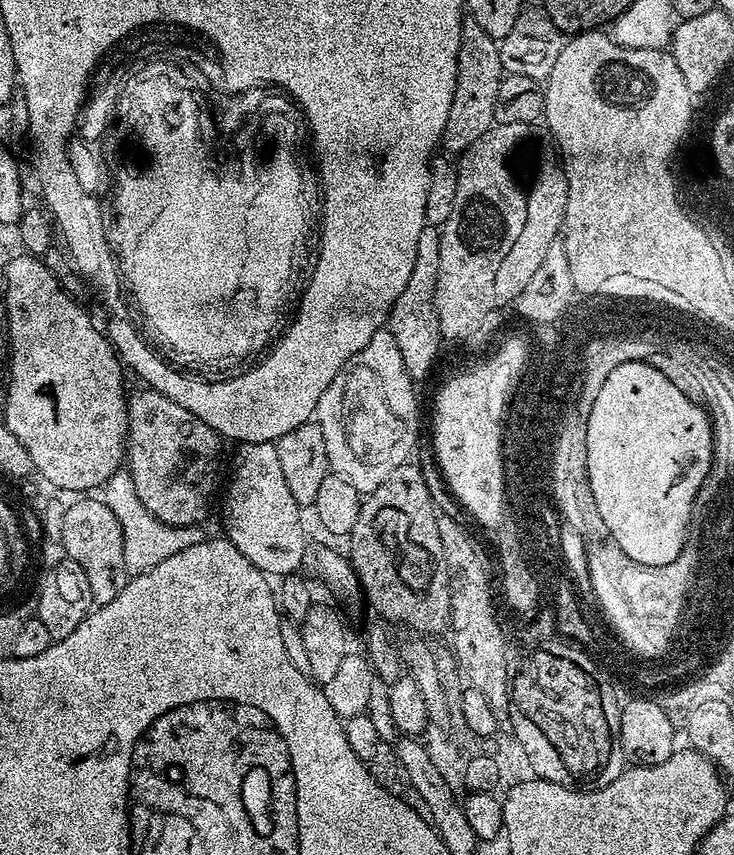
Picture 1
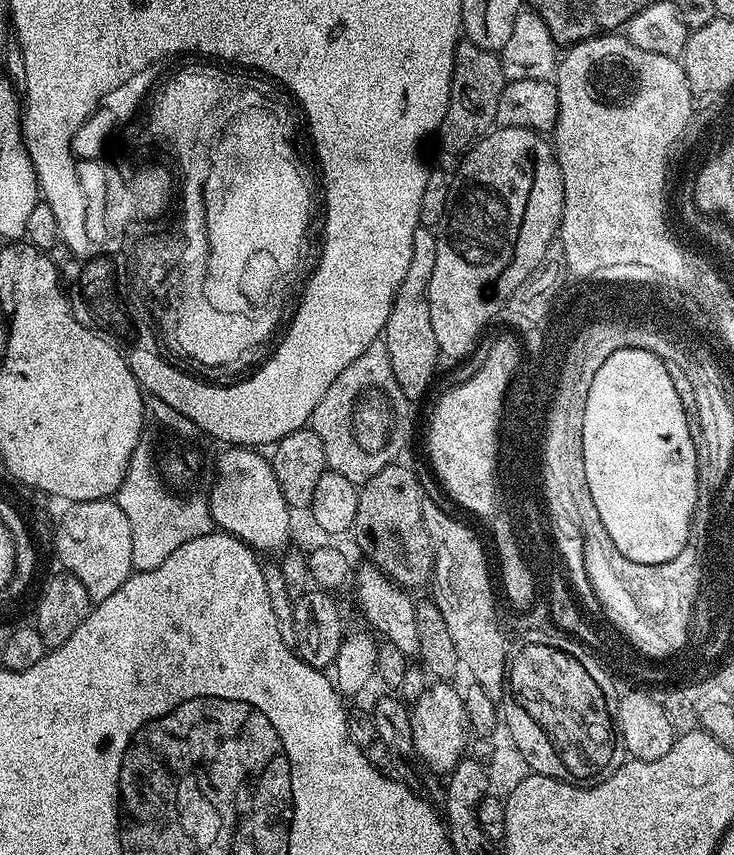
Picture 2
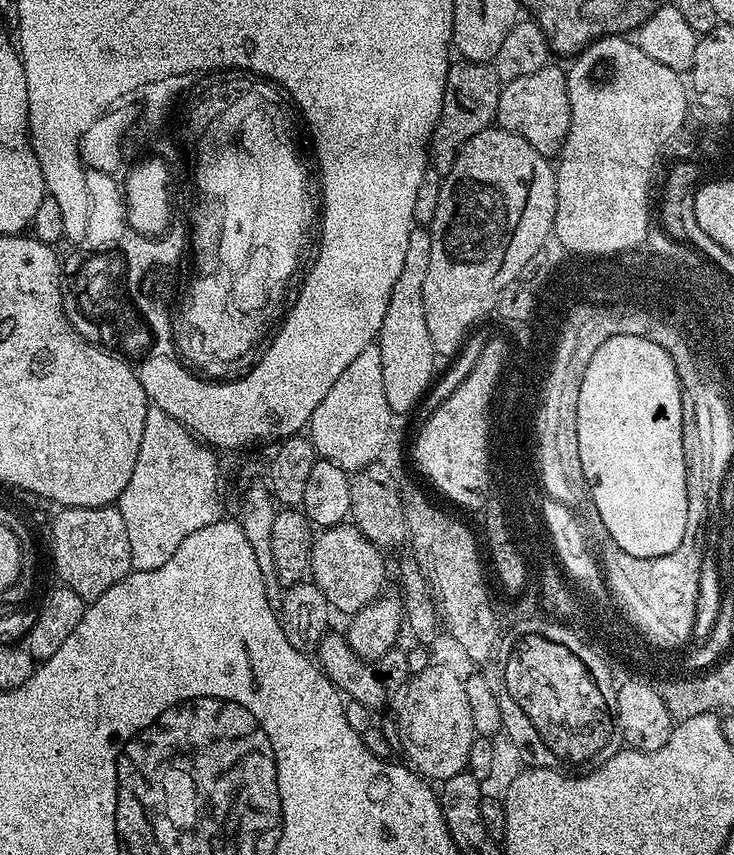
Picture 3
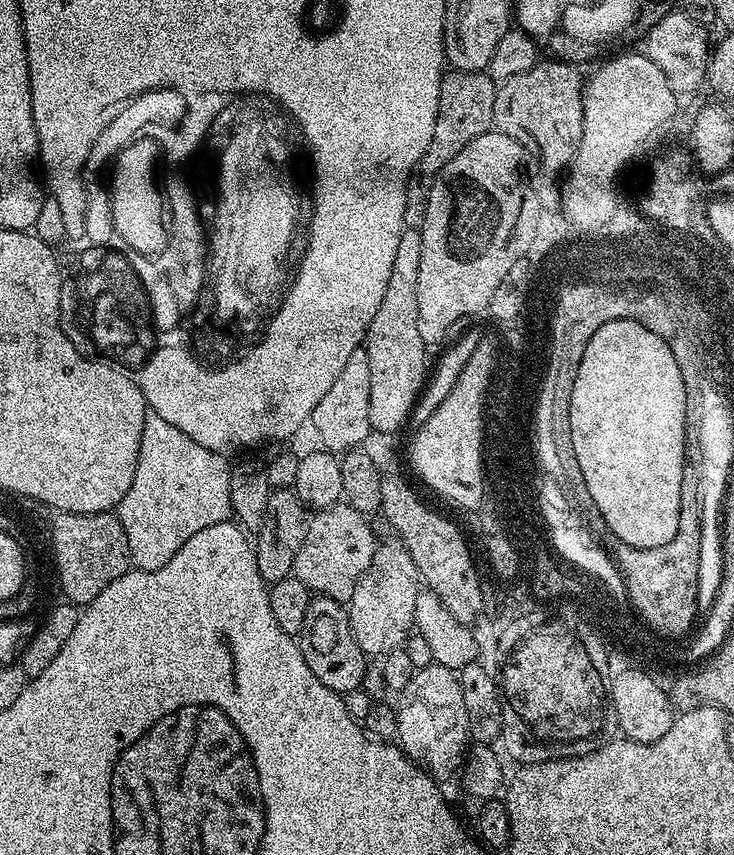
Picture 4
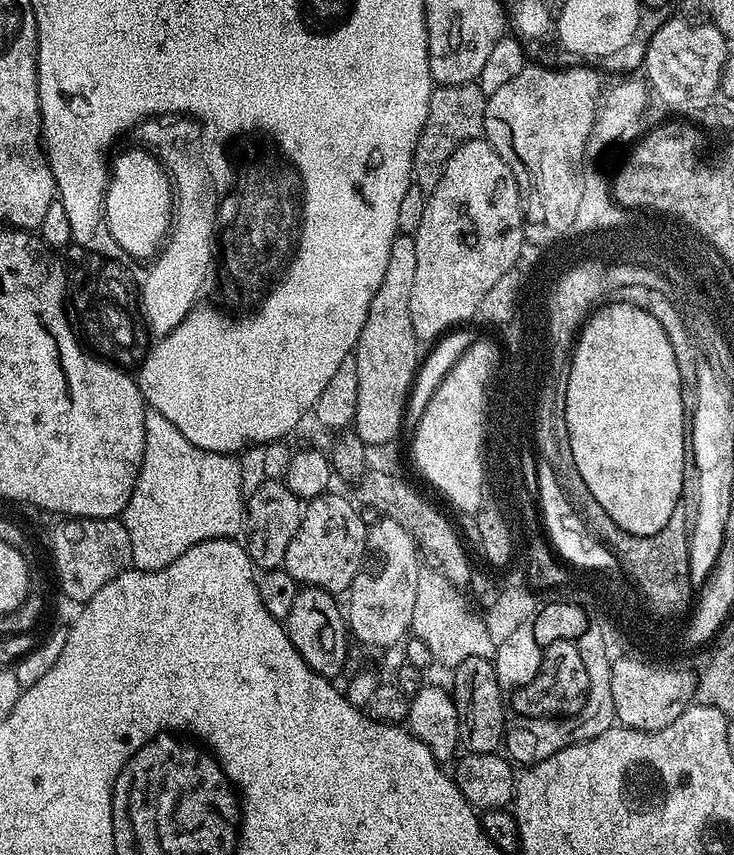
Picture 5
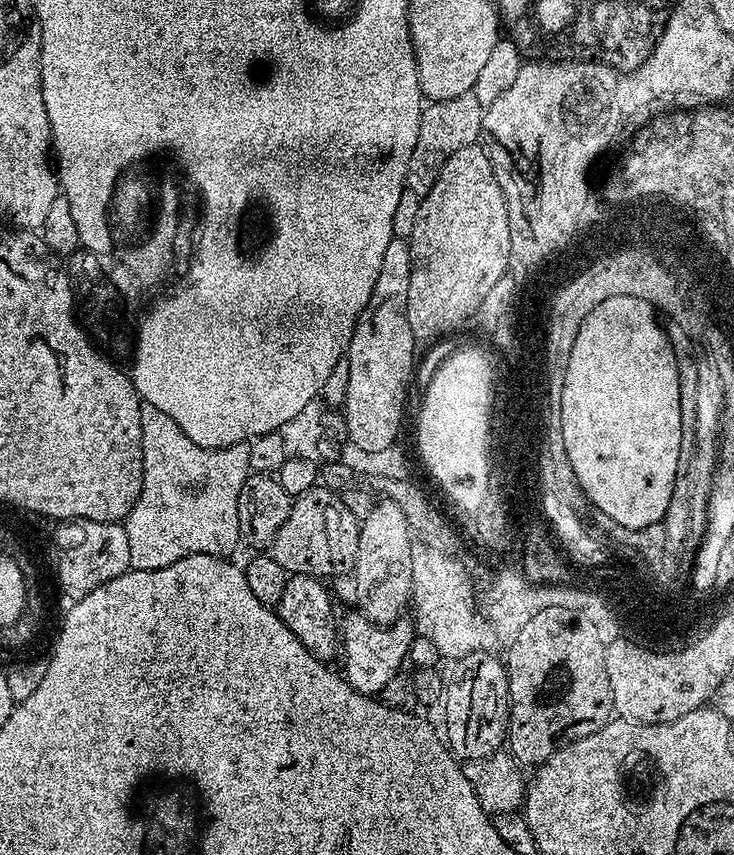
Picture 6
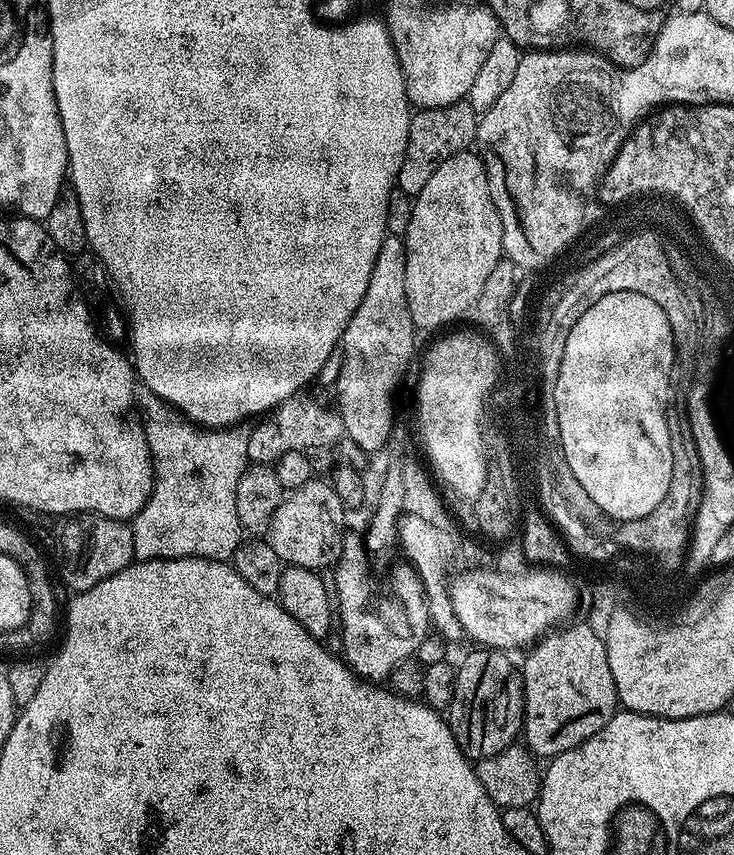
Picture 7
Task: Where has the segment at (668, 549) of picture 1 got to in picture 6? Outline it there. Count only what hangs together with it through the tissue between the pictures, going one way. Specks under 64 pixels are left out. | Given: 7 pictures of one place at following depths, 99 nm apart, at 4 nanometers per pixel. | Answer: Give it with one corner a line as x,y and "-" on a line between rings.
606,298
606,302
597,306
580,325
562,386
562,420
566,425
564,446
581,490
596,512
609,516
613,525
632,529
648,527
666,514
675,492
679,443
686,423
685,417
680,417
682,393
675,352
656,316
657,309
642,298

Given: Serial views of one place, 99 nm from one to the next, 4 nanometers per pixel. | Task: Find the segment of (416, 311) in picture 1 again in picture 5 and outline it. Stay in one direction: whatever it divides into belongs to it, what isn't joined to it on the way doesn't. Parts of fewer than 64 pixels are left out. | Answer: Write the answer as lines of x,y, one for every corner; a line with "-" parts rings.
397,234
394,238
390,258
386,261
386,274
382,274
382,286
378,286
370,302
362,334
356,343
354,355
358,366
358,406
354,430
365,446
391,445
391,440
401,434
404,408
417,374
418,341
410,322
410,293
418,267
415,241
416,237
412,234

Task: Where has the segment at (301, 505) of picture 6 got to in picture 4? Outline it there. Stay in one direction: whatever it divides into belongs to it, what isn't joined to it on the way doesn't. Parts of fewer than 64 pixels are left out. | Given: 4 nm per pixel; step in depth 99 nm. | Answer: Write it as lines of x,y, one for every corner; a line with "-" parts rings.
344,502
321,508
309,519
308,533
292,568
309,593
341,602
352,597
354,586
358,586
376,553
378,541
368,522
369,517
365,513

